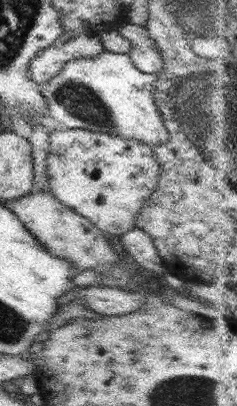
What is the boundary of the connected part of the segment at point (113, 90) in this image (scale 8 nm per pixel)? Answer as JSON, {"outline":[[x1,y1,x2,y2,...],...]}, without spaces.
{"outline":[[100,51,95,57,72,59,51,81,42,84,42,94,46,99,49,115,67,128,81,128,89,131,102,131,109,136,135,139,157,149,169,142,169,135,160,111,154,102,154,83,159,74,143,73,130,58,130,54]]}

